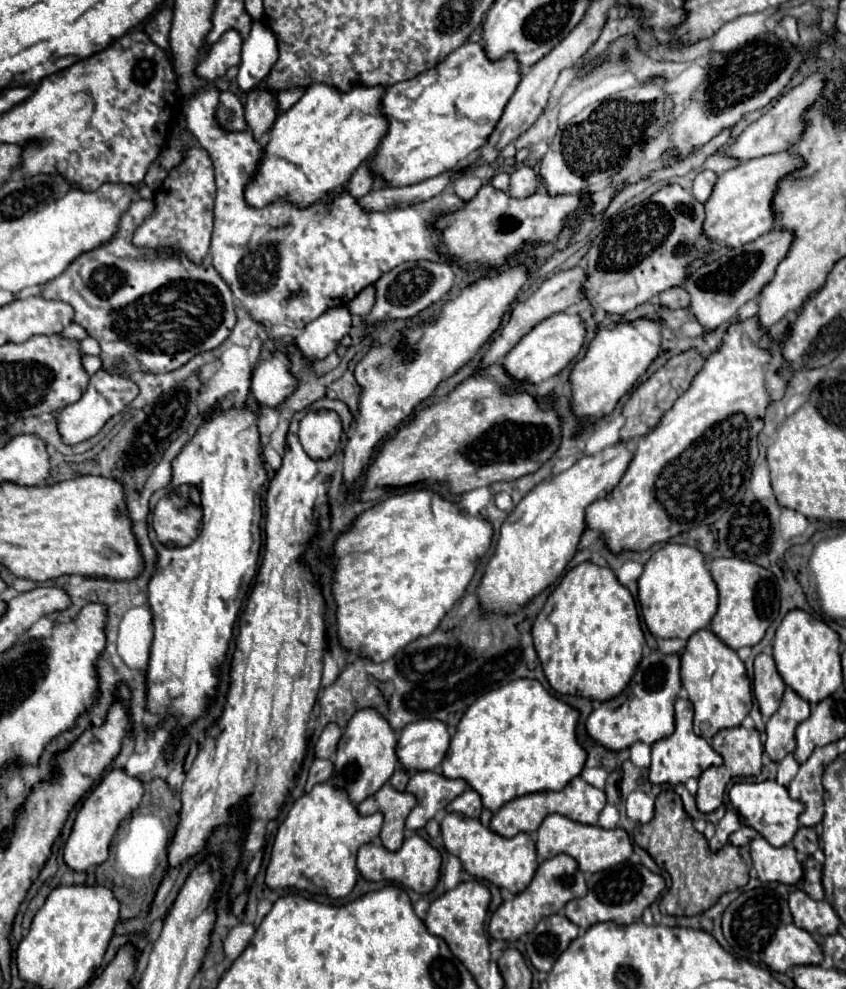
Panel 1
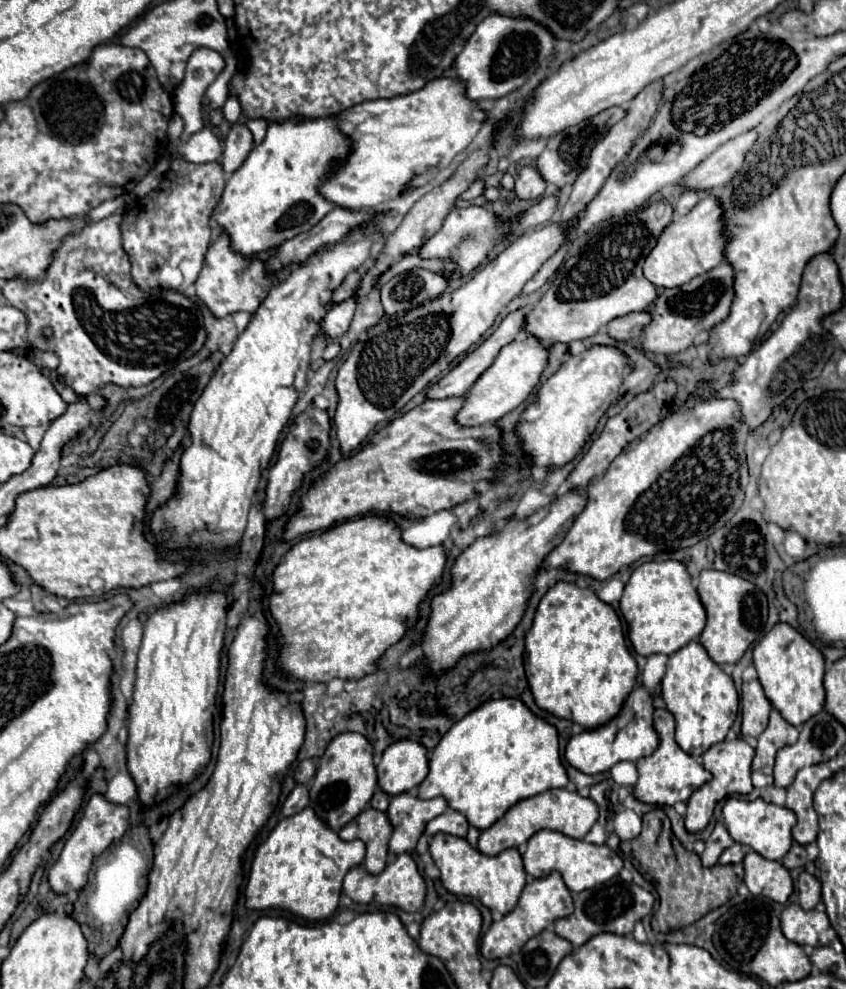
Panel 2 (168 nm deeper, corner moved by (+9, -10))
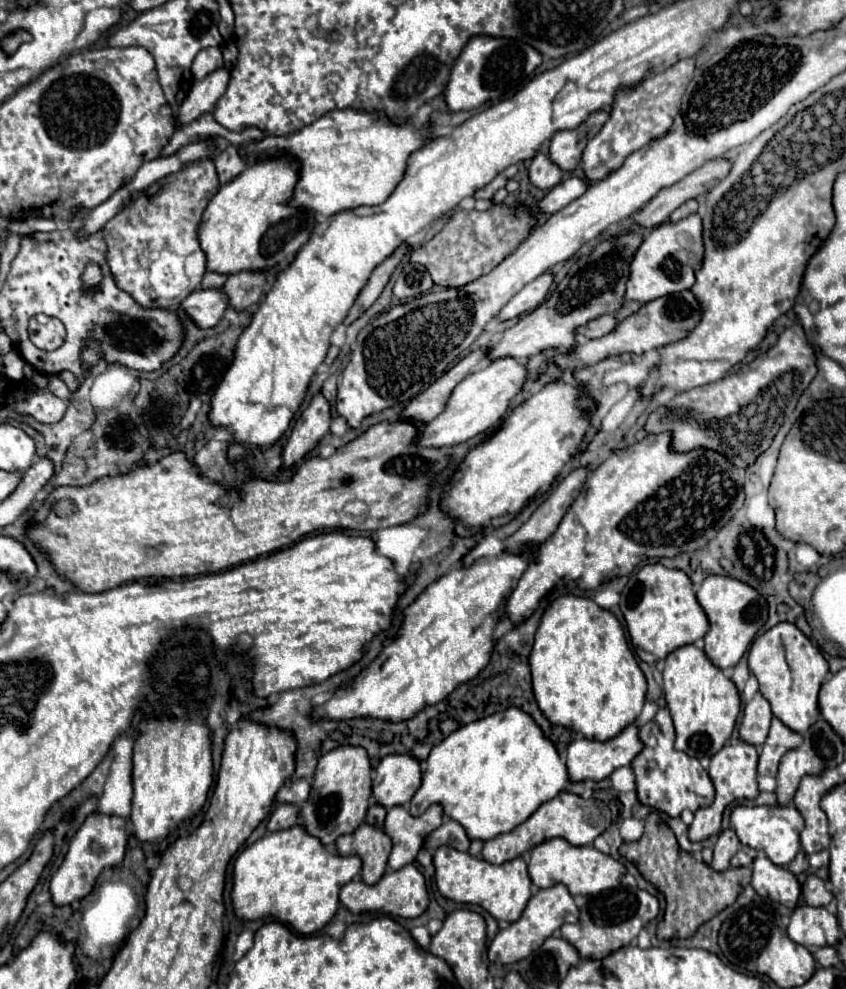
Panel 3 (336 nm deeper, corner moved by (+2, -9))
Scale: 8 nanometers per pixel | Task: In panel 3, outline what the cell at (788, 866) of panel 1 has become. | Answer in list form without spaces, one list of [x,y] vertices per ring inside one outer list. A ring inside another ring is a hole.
[[[758,852],[756,860],[752,864],[752,882],[750,884],[758,896],[768,898],[772,902],[780,902],[790,910],[796,908],[796,904],[798,904],[800,884],[796,880],[796,876],[790,870],[772,864],[764,852]]]

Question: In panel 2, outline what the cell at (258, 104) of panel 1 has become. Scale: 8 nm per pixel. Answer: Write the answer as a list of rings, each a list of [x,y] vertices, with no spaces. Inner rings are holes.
[[[243,121],[233,123],[223,145],[223,157],[221,157],[223,171],[233,173],[235,169],[239,169],[247,159],[247,155],[251,153],[251,149],[253,149],[253,135],[249,127]]]

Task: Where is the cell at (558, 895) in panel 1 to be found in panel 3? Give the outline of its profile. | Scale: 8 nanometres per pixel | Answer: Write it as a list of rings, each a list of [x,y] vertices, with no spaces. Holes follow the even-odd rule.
[[[554,884],[550,888],[538,890],[528,900],[528,906],[522,912],[520,920],[512,922],[508,928],[504,928],[496,934],[496,938],[492,940],[492,944],[488,948],[488,960],[502,962],[502,964],[514,964],[514,962],[530,956],[530,952],[538,950],[544,944],[544,940],[548,936],[552,936],[562,924],[576,922],[576,920],[578,920],[578,908],[576,908],[574,898],[570,896],[570,892],[564,884]]]

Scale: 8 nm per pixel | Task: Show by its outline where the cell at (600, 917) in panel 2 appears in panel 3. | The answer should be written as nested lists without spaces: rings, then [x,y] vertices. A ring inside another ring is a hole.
[[[616,888],[616,890],[606,890],[596,896],[578,896],[576,904],[580,908],[580,920],[576,924],[564,924],[560,928],[560,936],[574,944],[578,954],[582,958],[590,960],[602,960],[604,956],[620,950],[622,946],[632,944],[636,940],[638,932],[658,916],[658,900],[640,890],[640,888]]]

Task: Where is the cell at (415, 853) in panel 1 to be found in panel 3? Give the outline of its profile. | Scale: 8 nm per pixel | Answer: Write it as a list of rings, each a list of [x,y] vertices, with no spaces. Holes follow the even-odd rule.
[[[408,864],[406,868],[398,872],[384,874],[374,886],[366,886],[360,878],[348,882],[340,890],[340,902],[354,914],[360,912],[382,912],[388,916],[400,916],[400,918],[418,918],[428,908],[428,892],[424,876],[416,870],[414,864]]]

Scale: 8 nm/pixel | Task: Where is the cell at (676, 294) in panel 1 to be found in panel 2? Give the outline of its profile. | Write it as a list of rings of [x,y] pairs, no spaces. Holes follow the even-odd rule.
[[[649,311],[629,313],[623,317],[617,317],[607,325],[607,333],[619,341],[637,341],[643,335],[643,329],[651,323]]]

